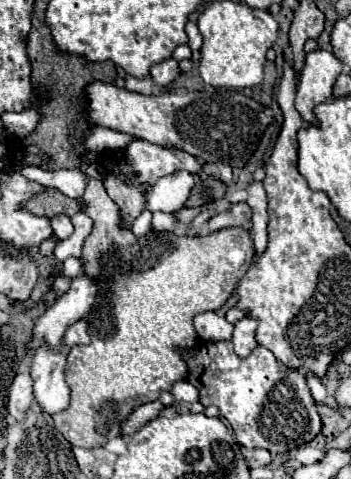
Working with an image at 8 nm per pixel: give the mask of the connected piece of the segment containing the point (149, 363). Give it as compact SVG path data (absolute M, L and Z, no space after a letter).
M90 179L78 201L84 203L80 205L82 211L94 221L92 233L84 241L84 271L102 283L102 295L98 297L94 311L88 315L90 345L72 347L68 353L66 383L70 385L70 407L52 415L52 423L72 445L96 449L118 437L120 425L136 407L156 401L160 393L170 391L176 381L186 377L182 351L198 343L192 319L198 313L220 309L228 301L238 281L246 275L254 259L254 249L248 231L242 227L220 229L206 237L178 237L176 233L152 231L138 239L130 229L118 229L118 207L106 195L100 179Z

